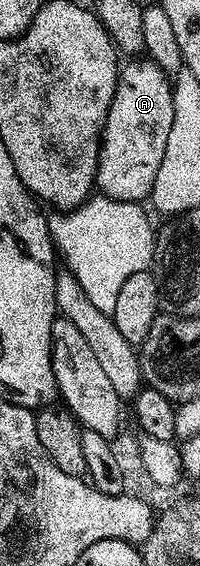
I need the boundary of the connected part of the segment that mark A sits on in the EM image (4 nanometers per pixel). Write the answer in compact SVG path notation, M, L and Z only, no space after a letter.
M148 57L124 62L99 145L95 187L111 199L142 204L143 198L154 192L169 129L173 129L173 83L169 75Z

